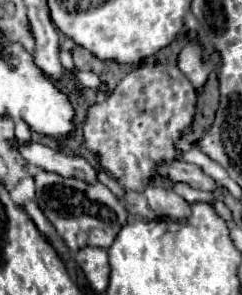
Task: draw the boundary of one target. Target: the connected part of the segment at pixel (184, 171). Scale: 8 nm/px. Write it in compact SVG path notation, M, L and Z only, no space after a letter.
M185 161L163 163L161 175L167 175L171 181L183 181L183 183L191 185L193 189L201 189L201 191L209 191L209 193L213 193L219 187L209 175L203 173L203 169L199 165L185 163Z

